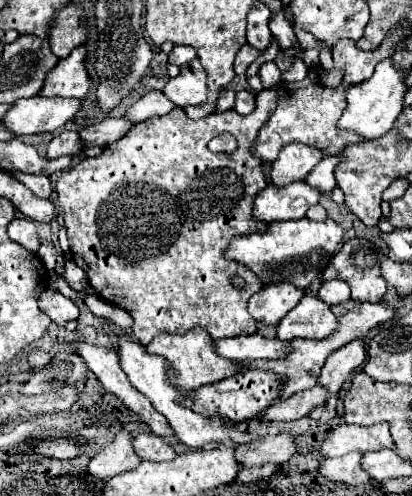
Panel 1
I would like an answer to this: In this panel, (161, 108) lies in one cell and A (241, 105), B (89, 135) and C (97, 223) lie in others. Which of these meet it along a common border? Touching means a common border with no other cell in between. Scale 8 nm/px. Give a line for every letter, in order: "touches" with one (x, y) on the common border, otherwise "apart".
A: apart
B: touches (127, 119)
C: touches (155, 116)

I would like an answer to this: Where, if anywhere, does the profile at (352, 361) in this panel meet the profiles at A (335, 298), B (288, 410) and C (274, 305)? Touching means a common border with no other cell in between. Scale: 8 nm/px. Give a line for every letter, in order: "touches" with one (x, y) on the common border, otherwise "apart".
A: apart
B: touches (324, 389)
C: apart

